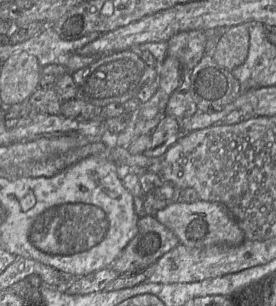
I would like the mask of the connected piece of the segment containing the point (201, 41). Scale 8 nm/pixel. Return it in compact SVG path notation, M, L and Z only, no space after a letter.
M202 30L183 31L175 34L167 41L167 55L178 59L181 70L182 79L185 72L189 72L204 56L206 46L206 33Z

